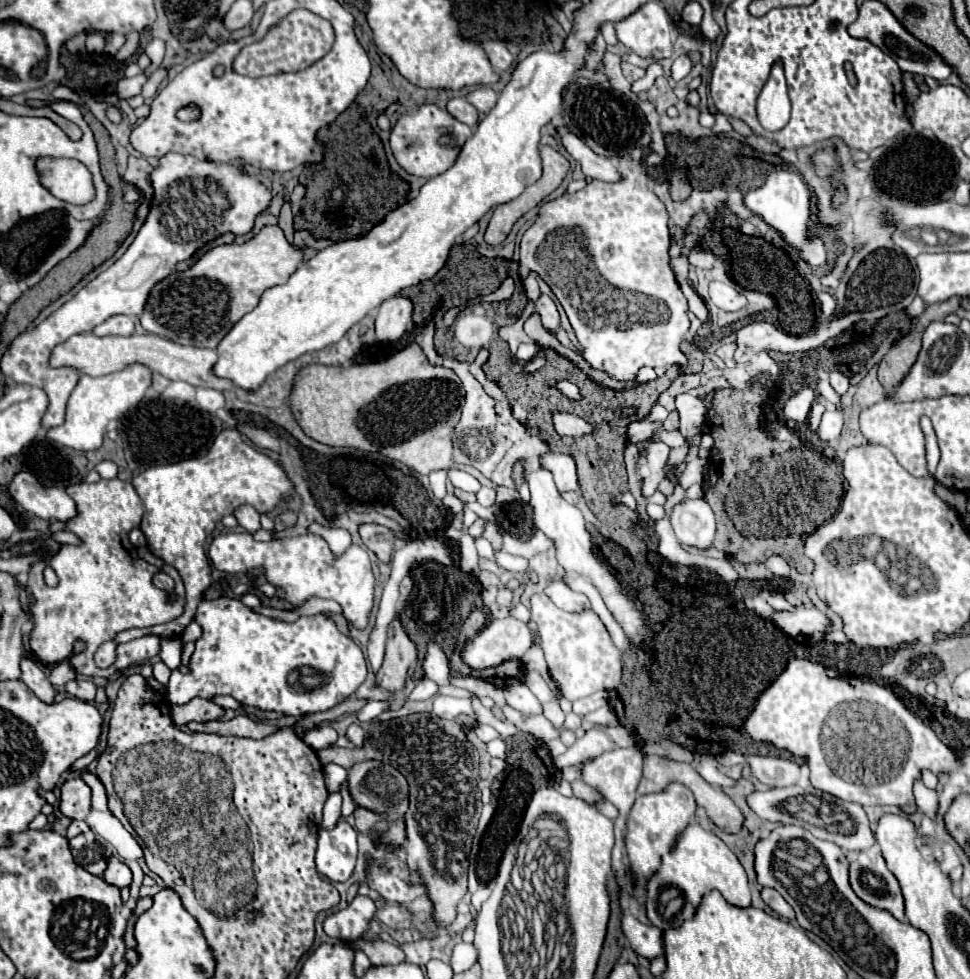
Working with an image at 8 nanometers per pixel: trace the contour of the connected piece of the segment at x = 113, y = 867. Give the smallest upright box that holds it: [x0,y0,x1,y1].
[103,859,131,887]

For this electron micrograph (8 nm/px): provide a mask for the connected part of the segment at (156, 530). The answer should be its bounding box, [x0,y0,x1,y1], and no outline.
[115,429,295,643]

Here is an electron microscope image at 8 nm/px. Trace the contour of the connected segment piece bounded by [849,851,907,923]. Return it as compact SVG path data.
M859 851L855 859L851 859L849 877L853 891L865 903L891 911L903 923L907 921L901 887L879 851Z

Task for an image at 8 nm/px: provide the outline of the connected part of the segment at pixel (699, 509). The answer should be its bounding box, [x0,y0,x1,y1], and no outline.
[671,497,715,549]

